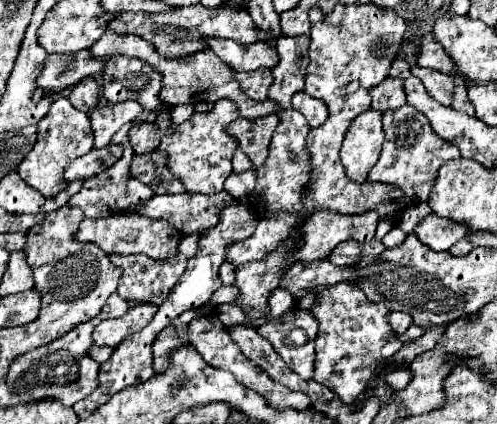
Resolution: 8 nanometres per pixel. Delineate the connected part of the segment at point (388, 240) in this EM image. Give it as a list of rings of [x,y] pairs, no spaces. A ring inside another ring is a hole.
[[[395,226],[384,236],[382,243],[385,248],[392,249],[403,243],[406,236],[407,234],[402,229]]]

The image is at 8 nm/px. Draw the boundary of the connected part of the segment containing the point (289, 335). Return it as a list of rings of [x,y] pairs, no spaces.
[[[293,307],[283,317],[275,317],[269,323],[257,327],[259,335],[269,339],[281,359],[303,379],[313,379],[315,369],[315,337],[317,321],[309,311]]]

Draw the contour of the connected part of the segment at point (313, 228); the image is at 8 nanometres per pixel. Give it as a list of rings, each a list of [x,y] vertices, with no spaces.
[[[317,209],[309,219],[307,223],[303,225],[303,235],[305,235],[305,243],[293,251],[293,257],[297,261],[315,261],[315,259],[327,259],[333,249],[343,243],[343,241],[349,241],[349,239],[355,239],[359,243],[367,243],[375,237],[375,229],[377,229],[377,223],[379,223],[379,215],[375,211],[369,211],[369,213],[361,213],[361,215],[341,215],[341,213],[333,213],[333,211],[327,211],[327,209]]]

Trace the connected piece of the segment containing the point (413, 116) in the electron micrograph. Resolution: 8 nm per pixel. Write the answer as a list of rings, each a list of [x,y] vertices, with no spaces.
[[[403,105],[401,109],[385,111],[383,113],[383,129],[385,129],[385,143],[379,161],[369,171],[367,181],[371,183],[389,183],[397,189],[401,189],[411,199],[429,199],[429,191],[433,189],[433,179],[437,177],[437,171],[441,163],[459,157],[459,149],[441,139],[429,125],[427,117],[417,111],[411,105]]]

